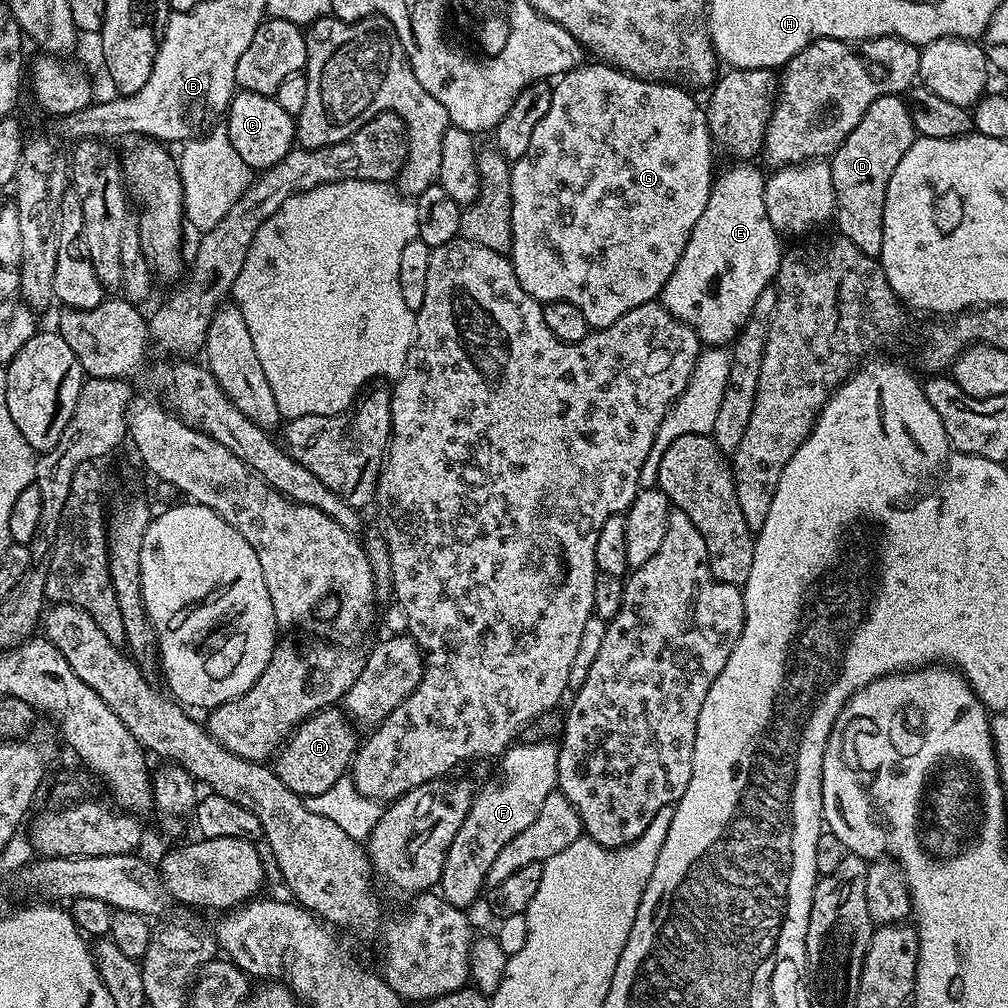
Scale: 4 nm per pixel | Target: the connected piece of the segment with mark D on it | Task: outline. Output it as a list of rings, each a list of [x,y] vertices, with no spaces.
[[[903,95],[883,96],[874,102],[870,102],[870,110],[862,114],[862,122],[850,130],[846,142],[838,146],[838,150],[832,153],[830,163],[832,165],[832,177],[834,178],[834,194],[836,195],[836,211],[834,224],[837,224],[839,235],[850,238],[858,250],[867,256],[879,257],[882,250],[882,226],[884,225],[884,203],[886,202],[886,190],[890,186],[890,174],[902,162],[902,154],[910,150],[910,146],[918,138],[918,133],[912,121],[912,111],[908,108],[908,100]]]

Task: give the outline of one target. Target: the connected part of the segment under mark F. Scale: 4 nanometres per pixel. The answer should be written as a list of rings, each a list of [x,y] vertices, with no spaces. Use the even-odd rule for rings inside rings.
[[[536,738],[531,742],[533,744],[513,743],[503,753],[499,761],[500,781],[486,785],[481,792],[479,789],[473,795],[466,822],[458,826],[458,834],[454,834],[454,842],[450,842],[438,892],[456,908],[471,909],[470,906],[479,898],[480,891],[485,891],[488,871],[490,866],[494,866],[494,858],[498,858],[502,846],[518,838],[518,834],[522,834],[522,830],[526,830],[526,826],[530,826],[530,822],[538,818],[542,802],[546,802],[550,793],[557,791],[557,745],[548,738]]]

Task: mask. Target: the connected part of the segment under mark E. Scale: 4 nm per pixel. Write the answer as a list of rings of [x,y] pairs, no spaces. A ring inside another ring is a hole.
[[[752,162],[733,165],[715,177],[706,210],[702,210],[702,218],[698,218],[698,226],[694,226],[690,242],[682,250],[682,258],[674,266],[674,274],[670,274],[662,293],[662,303],[668,312],[696,329],[697,336],[708,346],[728,346],[735,341],[754,310],[754,302],[758,302],[758,294],[775,281],[782,255],[781,237],[766,214],[765,173],[760,173]]]

